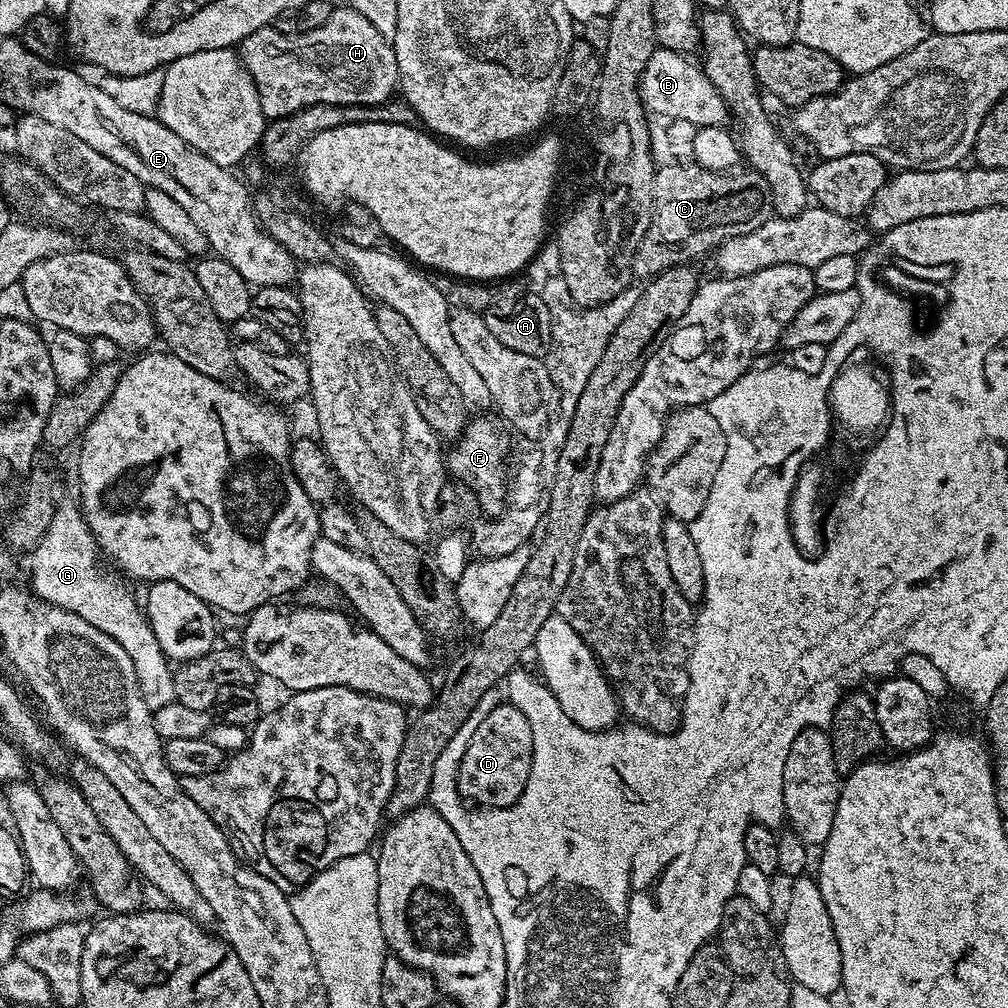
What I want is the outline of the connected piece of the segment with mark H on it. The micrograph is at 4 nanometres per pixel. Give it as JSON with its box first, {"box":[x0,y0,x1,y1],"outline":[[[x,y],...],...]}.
{"box":[238,6,400,120],"outline":[[[351,6],[333,7],[330,18],[317,28],[300,30],[297,36],[288,36],[272,52],[271,27],[254,30],[240,41],[238,51],[243,67],[252,75],[262,102],[262,110],[268,120],[289,116],[306,106],[315,104],[350,104],[373,106],[384,104],[392,95],[397,95],[400,82],[398,58],[392,49],[392,41],[378,32],[377,27]]]}

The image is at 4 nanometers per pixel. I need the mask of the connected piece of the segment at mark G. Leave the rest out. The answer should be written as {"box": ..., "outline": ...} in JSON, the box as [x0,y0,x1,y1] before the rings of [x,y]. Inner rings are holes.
{"box":[35,499,176,710],"outline":[[[75,499],[65,504],[63,501],[56,507],[41,540],[44,541],[44,560],[40,560],[40,591],[35,595],[49,604],[78,614],[78,618],[86,618],[86,622],[90,622],[90,626],[98,626],[102,634],[110,634],[110,638],[130,654],[149,708],[155,710],[176,702],[173,665],[162,646],[158,646],[158,638],[154,638],[154,630],[148,625],[145,609],[136,605],[126,585],[119,584],[100,565],[102,553],[94,534],[88,531],[84,511]]]}

